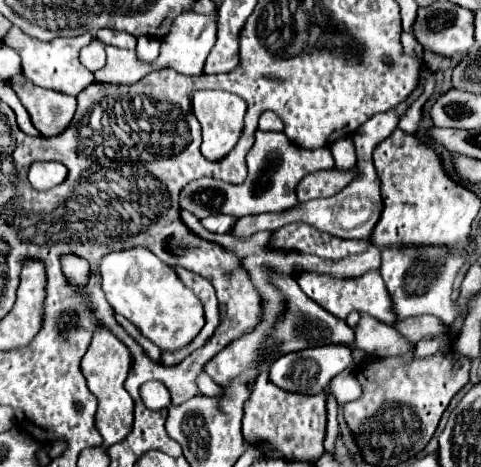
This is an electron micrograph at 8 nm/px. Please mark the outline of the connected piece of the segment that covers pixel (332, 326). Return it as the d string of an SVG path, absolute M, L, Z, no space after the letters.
M274 274L272 276L274 284L288 296L288 310L284 312L280 324L276 326L276 340L280 342L280 352L286 354L286 352L298 352L298 350L304 350L304 348L312 348L312 346L326 346L326 344L344 344L352 350L352 356L354 356L354 362L356 364L364 364L368 362L368 358L374 358L370 356L366 350L358 350L356 344L354 344L354 330L344 322L344 320L338 320L334 318L330 312L326 312L324 308L320 308L316 302L312 302L304 292L302 288L298 286L298 282L292 278L292 276L280 276L280 274Z

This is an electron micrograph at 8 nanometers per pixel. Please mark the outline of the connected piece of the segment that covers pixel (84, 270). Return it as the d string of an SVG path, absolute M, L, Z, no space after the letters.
M66 256L66 258L62 258L62 270L70 278L70 282L78 288L78 292L82 294L82 288L86 284L88 274L90 274L88 262L78 256Z

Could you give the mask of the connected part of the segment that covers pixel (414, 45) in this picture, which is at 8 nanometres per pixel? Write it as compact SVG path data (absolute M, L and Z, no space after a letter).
M402 32L402 38L400 38L400 42L402 42L402 46L404 46L404 52L406 54L414 54L416 58L422 58L422 46L416 42L416 38L412 36L412 34L406 34L406 32Z

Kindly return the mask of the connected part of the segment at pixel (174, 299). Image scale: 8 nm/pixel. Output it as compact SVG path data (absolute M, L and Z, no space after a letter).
M138 246L110 252L100 264L102 290L116 314L130 320L160 350L174 352L186 348L204 326L204 308L198 296L182 284L178 274L158 260L150 250Z

